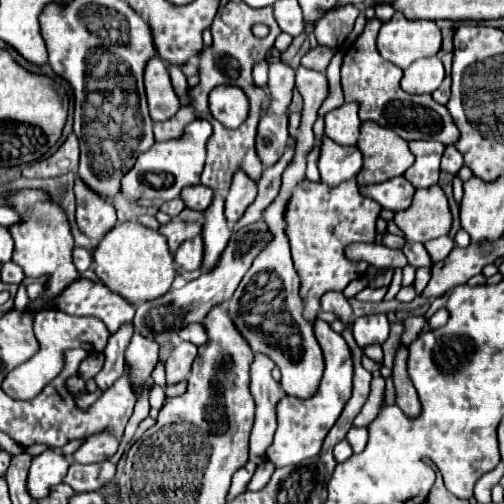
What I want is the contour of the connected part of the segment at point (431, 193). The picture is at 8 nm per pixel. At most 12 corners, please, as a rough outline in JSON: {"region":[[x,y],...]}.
{"region":[[438,185],[418,189],[395,213],[406,241],[426,243],[450,231]]}

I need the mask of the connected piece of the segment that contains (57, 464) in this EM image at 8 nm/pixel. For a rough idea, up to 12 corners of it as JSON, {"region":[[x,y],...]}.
{"region":[[58,449],[36,455],[28,473],[32,499],[62,483],[68,459]]}

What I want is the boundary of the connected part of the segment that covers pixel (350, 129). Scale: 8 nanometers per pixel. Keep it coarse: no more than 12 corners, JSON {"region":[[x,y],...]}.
{"region":[[358,103],[326,113],[324,133],[342,145],[356,145]]}

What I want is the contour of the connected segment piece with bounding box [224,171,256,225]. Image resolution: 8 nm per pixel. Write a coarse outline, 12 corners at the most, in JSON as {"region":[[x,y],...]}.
{"region":[[236,173],[224,209],[228,225],[254,201],[256,183]]}

